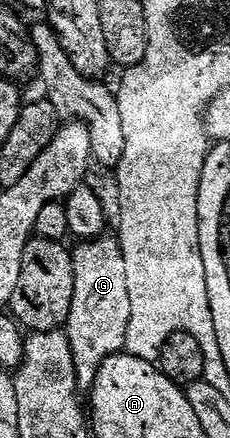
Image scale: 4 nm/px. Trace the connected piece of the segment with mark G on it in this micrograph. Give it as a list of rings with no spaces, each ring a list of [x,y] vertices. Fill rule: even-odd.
[[[104,233],[92,241],[81,241],[72,248],[73,272],[75,273],[75,293],[71,301],[71,313],[67,324],[71,353],[75,359],[75,377],[81,389],[92,388],[95,377],[107,361],[107,357],[119,355],[125,351],[127,325],[131,325],[131,296],[127,294],[127,261],[123,261],[123,249],[120,238],[113,239]]]

